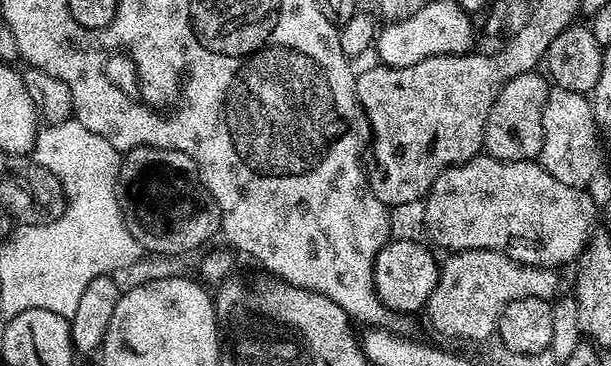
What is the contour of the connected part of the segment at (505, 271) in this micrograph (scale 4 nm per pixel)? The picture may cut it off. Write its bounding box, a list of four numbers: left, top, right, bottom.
[424,250,563,340]

